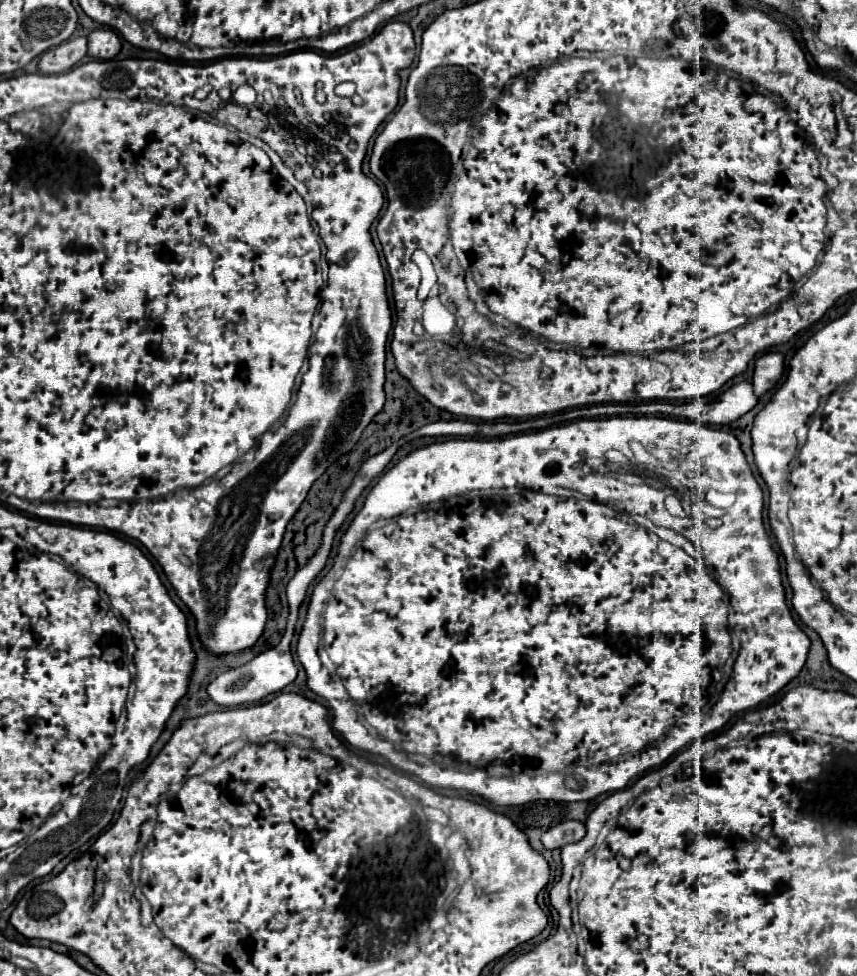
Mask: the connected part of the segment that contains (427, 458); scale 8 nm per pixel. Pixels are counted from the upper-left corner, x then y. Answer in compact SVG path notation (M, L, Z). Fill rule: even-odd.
M609 417L609 418L601 418L601 419L599 419L599 418L594 418L594 419L581 419L581 421L575 421L575 423L569 423L569 425L561 425L561 427L553 427L553 429L545 429L545 431L537 431L537 432L530 432L530 433L522 433L522 434L517 434L517 435L507 435L507 436L504 436L504 437L499 437L499 438L492 438L492 439L480 439L480 438L479 438L479 439L477 439L477 438L470 438L470 437L466 437L466 438L463 438L463 437L460 437L460 438L453 438L453 439L447 439L447 440L446 440L446 441L443 441L443 442L436 442L436 443L433 443L433 445L429 445L429 447L423 447L423 449L417 449L417 451L413 451L413 453L411 453L411 455L407 455L407 457L403 457L403 459L401 459L401 461L399 461L399 463L397 463L397 465L395 465L395 467L391 467L391 469L389 469L389 471L387 471L387 473L385 473L385 475L383 475L383 477L381 477L381 479L379 479L379 483L377 483L377 485L375 485L375 487L373 487L373 489L371 489L371 491L369 491L369 495L367 495L367 499L365 499L365 505L363 505L363 509L361 509L361 511L359 511L359 513L357 513L357 517L355 517L355 519L353 519L353 523L351 523L351 525L349 525L349 529L347 529L347 533L345 533L345 535L343 535L343 539L341 539L341 545L339 545L339 553L337 553L337 556L335 556L335 557L334 557L334 559L333 559L333 565L332 565L332 567L331 567L331 570L330 570L330 571L329 571L329 572L328 572L328 573L327 573L327 577L325 577L325 579L323 579L323 583L321 583L321 585L316 585L316 586L315 586L315 588L314 588L314 590L313 590L313 593L312 593L312 595L311 595L311 598L310 598L310 602L309 602L309 611L307 611L307 615L306 615L306 620L305 620L305 625L303 625L303 631L301 631L301 635L299 635L299 643L297 643L297 655L299 655L299 661L301 661L301 665L303 665L303 667L305 667L305 671L307 671L307 683L313 683L313 693L317 693L317 695L321 695L321 697L323 697L323 699L325 699L325 701L327 701L327 703L329 703L329 707L331 707L331 711L333 711L333 715L335 715L335 731L337 731L337 733L341 733L341 735L343 735L343 737L345 737L345 741L347 741L347 743L349 743L349 745L353 745L353 747L357 747L357 749L363 749L363 751L369 751L369 753L377 753L377 755L383 755L383 757L385 757L385 759L387 759L387 761L389 761L389 763L391 763L391 765L393 765L393 767L399 767L399 769L401 769L401 771L407 771L407 773L411 773L411 775L415 775L415 777L419 777L419 779L421 779L421 781L423 781L423 783L427 783L427 785L431 785L431 787L449 787L449 789L465 789L465 791L469 791L469 793L475 793L475 795L481 795L481 797L485 797L485 799L487 799L487 801L491 801L491 803L493 803L493 805L523 805L523 803L531 803L531 801L539 801L539 799L553 799L553 801L591 801L591 799L595 799L595 797L597 797L597 795L601 795L601 793L609 793L609 791L619 791L619 789L625 789L625 787L627 787L627 785L629 785L629 783L631 783L631 781L633 781L633 779L637 779L637 777L639 777L639 775L643 775L643 773L645 773L645 771L649 771L649 769L651 769L651 767L659 767L659 765L663 765L663 763L665 763L665 761L667 761L667 759L669 759L669 757L671 757L671 755L673 755L673 753L677 753L677 751L679 751L679 749L681 749L681 747L685 747L685 745L687 745L687 741L689 741L689 743L691 743L691 741L693 741L693 739L699 739L699 737L701 737L701 735L705 735L705 733L707 733L707 731L709 731L709 733L713 733L713 731L719 731L719 729L721 729L721 727L723 727L723 725L725 725L725 723L727 723L727 721L729 721L729 719L731 719L731 717L733 717L733 715L735 715L735 713L739 713L739 711L747 711L747 709L755 709L755 707L757 707L757 705L759 705L759 703L763 703L763 701L767 701L767 699L769 699L769 697L773 697L773 695L775 695L775 693L777 693L777 691L781 691L781 689L783 689L783 687L785 687L785 685L787 685L787 683L789 683L789 681L791 681L791 679L793 679L793 677L797 677L797 673L799 673L799 671L801 671L801 669L803 669L803 665L805 665L805 659L807 659L807 653L809 653L809 645L811 645L811 641L809 641L809 637L807 637L807 635L805 635L805 633L803 633L803 629L801 629L801 627L799 627L799 625L797 625L797 623L795 623L795 619L793 619L793 617L791 617L791 611L789 611L789 607L787 607L787 603L785 603L785 589L783 589L783 583L781 583L781 573L779 573L779 557L777 557L777 553L775 553L775 551L773 551L773 549L771 549L771 543L769 543L769 537L767 537L767 533L765 533L765 527L763 527L763 519L761 519L761 517L763 517L763 491L761 491L761 487L759 487L759 483L757 483L757 481L755 481L755 477L753 477L753 473L751 473L751 469L749 469L749 465L747 465L747 461L745 461L745 455L743 455L743 451L741 451L741 447L739 447L739 441L737 441L737 439L735 439L735 437L733 437L733 435L729 435L729 432L725 432L725 431L723 431L723 430L721 430L721 429L709 429L709 427L705 427L705 425L701 425L701 423L695 423L695 421L679 421L679 419L665 419L665 417ZM609 449L617 449L617 451L620 451L620 452L622 452L622 455L623 455L623 457L625 457L625 461L623 461L623 463L622 463L622 465L623 465L623 466L624 466L624 465L627 465L627 464L628 464L628 465L633 465L633 464L634 464L634 465L635 465L635 463L634 463L634 462L635 462L635 461L636 461L636 472L637 472L637 473L640 473L640 474L645 474L645 475L649 475L649 476L655 476L655 477L657 477L657 476L658 476L658 473L659 473L659 478L658 478L658 479L659 479L659 480L661 480L661 481L663 481L663 482L664 482L664 481L666 481L666 485L667 485L667 486L671 486L671 485L672 485L672 484L683 484L683 485L686 485L686 488L688 488L688 489L689 489L689 490L695 490L695 489L704 489L704 490L708 490L708 492L711 492L711 505L715 505L715 506L716 506L716 507L718 507L718 508L721 508L721 507L727 507L727 508L731 508L731 509L727 509L727 513L725 513L725 515L723 515L723 517L721 517L721 521L723 521L723 525L721 525L721 526L714 526L714 522L706 522L706 523L707 523L707 525L709 525L709 527L711 527L711 529L709 529L709 527L707 527L707 529L705 529L705 533L701 533L701 535L699 535L699 539L697 539L697 541L695 541L695 545L697 545L697 547L695 547L695 545L693 545L693 543L691 543L691 541L689 541L689 539L687 539L687 537L683 537L683 535L679 535L679 533L677 533L677 525L679 525L679 517L675 517L675 515L671 515L671 513L669 513L669 511L667 511L667 509L665 509L665 503L663 503L663 501L665 501L665 493L663 493L663 491L659 491L659 489L653 489L653 487L649 487L649 485L627 485L627 483L623 483L623 481L619 481L619 479L615 479L615 477L613 477L613 475L599 475L599 473L598 473L598 472L597 472L597 471L598 471L598 467L599 467L599 466L602 466L602 465L605 465L605 462L606 462L606 459L605 459L605 451L609 451ZM379 519L391 519L391 521L385 521L385 523L383 523L383 525L381 525L381 527L377 527L377 529L371 529L371 533L367 533L367 531L369 531L369 525L371 525L371 523L375 523L375 521L379 521ZM347 541L359 541L359 543L357 543L357 545L355 545L355 547L353 547L353 553L351 553L351 557L348 557L348 558L346 558L346 559L344 559L344 558L345 558L345 557L344 557L344 556L343 556L343 553L344 553L344 552L343 552L343 550L344 550L344 549L343 549L343 545L347 545ZM697 563L699 563L699 565L703 565L703 567L707 567L707 565L713 565L713 571L715 571L715 579L711 579L711 577L709 577L709 573L707 573L707 571L705 571L705 569L701 569L701 567L699 567L699 569L697 569ZM717 583L719 583L719 585L721 585L721 587L723 587L723 591L725 591L725 593L727 593L727 595L728 595L728 597L729 597L729 602L730 602L730 599L731 599L731 603L730 603L730 612L729 612L729 615L728 615L728 623L729 623L729 627L730 627L730 635L729 635L729 629L727 629L727 609L725 609L725 601L723 601L723 591L721 591L721 587L719 587L719 585L717 585ZM731 638L732 638L732 647L733 647L733 653L734 653L734 655L735 655L735 663L733 663L733 675L731 675L731 679L729 679L729 683L727 683L727 685L725 685L725 689L723 689L723 693L721 693L721 697L719 697L719 699L718 699L718 701L717 701L717 703L715 703L715 705L713 705L713 707L711 707L711 709L710 709L710 711L709 711L709 712L708 712L708 713L706 713L706 714L694 714L694 713L692 713L692 712L688 712L688 713L687 713L687 711L689 711L689 709L691 709L691 711L699 711L699 709L701 709L701 703L703 703L703 691L709 691L709 689L711 689L711 681L713 681L713 671L711 671L711 667L715 667L715 681L719 681L719 679L721 679L721 669L719 669L719 667L721 667L721 665L723 665L723 663L725 663L725 661L727 661L727 651L729 651L729 647L731 647L731 645L729 645L729 639L731 639ZM351 699L353 699L353 701L355 701L355 703L357 703L357 705L359 705L359 707L361 707L361 709L363 709L363 713L365 713L365 717L367 717L367 721L369 721L369 725L373 725L373 727L375 727L375 729L377 729L377 733L379 733L379 735L381 735L381 737L383 737L383 739L387 739L387 741L389 741L389 743L399 743L399 745L401 745L401 749L395 749L395 745L387 745L387 741L383 741L383 739L381 739L381 737L375 737L375 735L371 735L371 733L369 733L369 731L367 731L367 729L365 729L365 727L363 727L363 723L361 723L361 721L359 721L359 715L357 715L357 711L355 711L355 703L353 703L353 701L351 701ZM403 749L405 749L405 751L407 751L407 753L423 753L423 755L429 755L429 757L431 757L431 759L433 759L433 757L441 757L441 755L443 755L443 757L451 757L451 759L453 759L453 761L451 761L451 763L455 763L455 765L463 765L463 769L469 769L469 771L457 771L457 769L443 769L443 767L439 767L439 765L433 765L433 761L417 761L417 763L425 763L425 765L415 765L415 761L413 761L413 759L411 759L411 757L407 757L407 753L403 753ZM591 763L593 763L593 765L595 765L595 769L583 769L583 765L591 765Z

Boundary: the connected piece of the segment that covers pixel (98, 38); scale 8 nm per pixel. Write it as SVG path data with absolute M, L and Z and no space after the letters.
M95 29L89 35L89 55L95 59L113 59L121 51L121 37L113 29Z

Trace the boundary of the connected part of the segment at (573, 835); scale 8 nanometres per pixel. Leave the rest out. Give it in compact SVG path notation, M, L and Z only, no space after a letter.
M563 821L557 827L543 833L541 841L545 849L559 849L583 839L583 835L585 835L585 825L581 821Z

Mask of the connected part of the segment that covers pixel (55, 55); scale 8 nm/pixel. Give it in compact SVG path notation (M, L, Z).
M87 37L69 39L47 53L41 55L39 71L41 73L63 73L75 67L87 55Z

